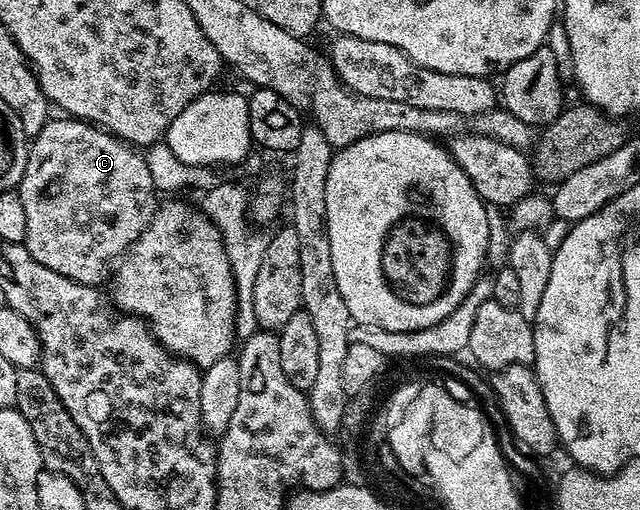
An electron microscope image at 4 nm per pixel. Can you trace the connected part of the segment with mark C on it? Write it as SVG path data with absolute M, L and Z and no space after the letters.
M70 117L59 118L63 119L48 118L47 124L30 140L27 148L25 173L17 188L21 197L21 205L25 205L25 222L27 225L27 242L25 245L33 257L33 261L41 261L41 265L45 265L45 269L53 269L53 273L61 273L61 277L69 277L81 285L93 287L102 284L103 278L105 278L104 280L108 278L116 260L126 252L127 248L135 244L139 234L151 223L157 206L157 198L155 199L157 190L154 187L152 177L150 177L149 165L146 164L144 156L132 144L123 142L110 131L106 131L94 123Z

